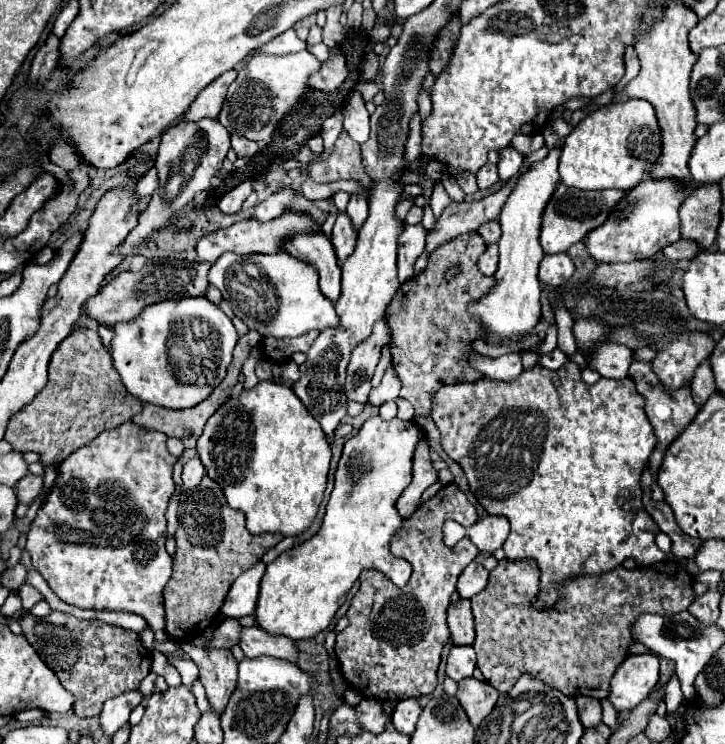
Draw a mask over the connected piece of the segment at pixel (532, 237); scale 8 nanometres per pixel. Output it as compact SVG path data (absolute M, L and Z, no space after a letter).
M559 148L551 150L545 160L533 164L531 170L519 178L499 216L503 234L499 240L499 268L495 272L495 286L467 306L467 312L483 324L483 332L487 336L485 342L491 346L519 344L531 336L541 322L541 282L537 278L537 264L545 252L539 244L539 226L543 208L559 182L559 152Z

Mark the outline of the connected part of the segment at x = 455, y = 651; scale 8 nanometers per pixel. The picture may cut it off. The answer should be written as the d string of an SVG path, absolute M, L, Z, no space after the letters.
M453 646L447 658L447 676L453 680L463 680L475 670L475 650L473 646Z

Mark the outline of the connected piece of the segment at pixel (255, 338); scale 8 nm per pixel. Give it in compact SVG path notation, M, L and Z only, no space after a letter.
M249 332L249 334L245 334L245 336L237 342L235 352L233 352L231 366L227 368L227 376L223 378L223 382L221 382L199 406L193 406L191 410L167 410L167 408L159 408L159 406L145 404L143 410L141 410L139 414L135 414L131 420L133 420L135 424L143 426L143 428L149 428L149 430L153 428L153 430L159 430L159 432L163 432L163 434L167 434L167 436L177 436L177 438L181 438L181 440L185 442L185 448L195 448L195 442L197 442L197 438L201 436L203 426L207 424L207 420L211 418L211 414L215 414L215 410L217 410L223 402L227 402L227 398L229 398L229 394L231 394L231 388L237 384L237 378L239 378L239 374L241 374L241 366L243 366L243 362L249 358L251 348L253 348L257 342L261 342L261 334L257 334L257 332Z

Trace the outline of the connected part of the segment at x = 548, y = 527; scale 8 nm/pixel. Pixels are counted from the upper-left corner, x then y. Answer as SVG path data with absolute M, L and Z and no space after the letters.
M567 362L559 370L547 370L547 368L535 366L531 370L525 370L515 382L495 382L489 378L481 378L477 382L461 382L457 386L455 384L441 386L433 394L431 406L433 406L431 416L441 430L441 446L465 470L469 488L475 494L477 502L487 510L487 514L499 514L499 516L509 518L509 522L511 522L511 534L503 544L505 556L509 560L521 560L521 558L537 560L539 570L541 570L541 594L535 596L535 602L533 602L535 608L549 610L551 606L555 606L555 602L559 602L561 588L565 586L567 580L575 580L575 576L591 576L591 574L611 572L617 566L621 566L627 558L633 558L639 566L653 566L653 564L665 560L665 554L655 544L659 526L641 502L641 496L643 496L641 474L649 462L651 450L655 448L655 434L645 416L643 394L639 394L635 390L635 382L631 382L631 378L623 378L623 380L601 378L597 384L587 386L581 380L581 368L575 362Z

